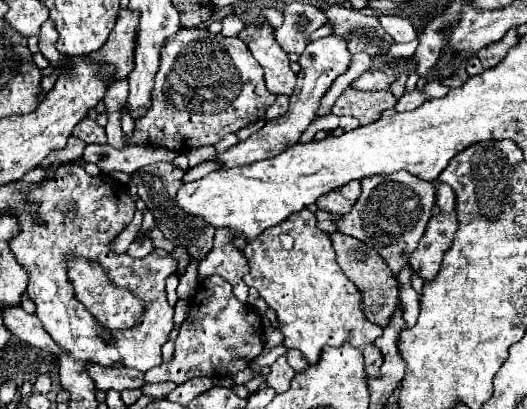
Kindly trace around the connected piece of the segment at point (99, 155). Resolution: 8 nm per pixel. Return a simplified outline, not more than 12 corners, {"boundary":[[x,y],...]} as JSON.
{"boundary":[[89,144],[82,160],[107,175],[131,175],[177,151],[154,145]]}

